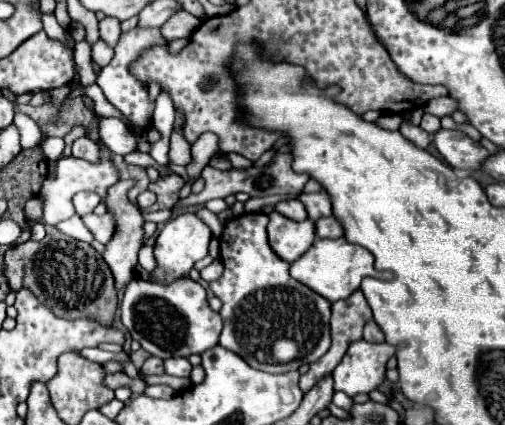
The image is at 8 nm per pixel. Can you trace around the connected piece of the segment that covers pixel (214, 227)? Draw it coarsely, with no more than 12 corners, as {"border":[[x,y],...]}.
{"border":[[203,207],[196,214],[208,224],[213,236],[220,238],[223,225],[216,214]]}

